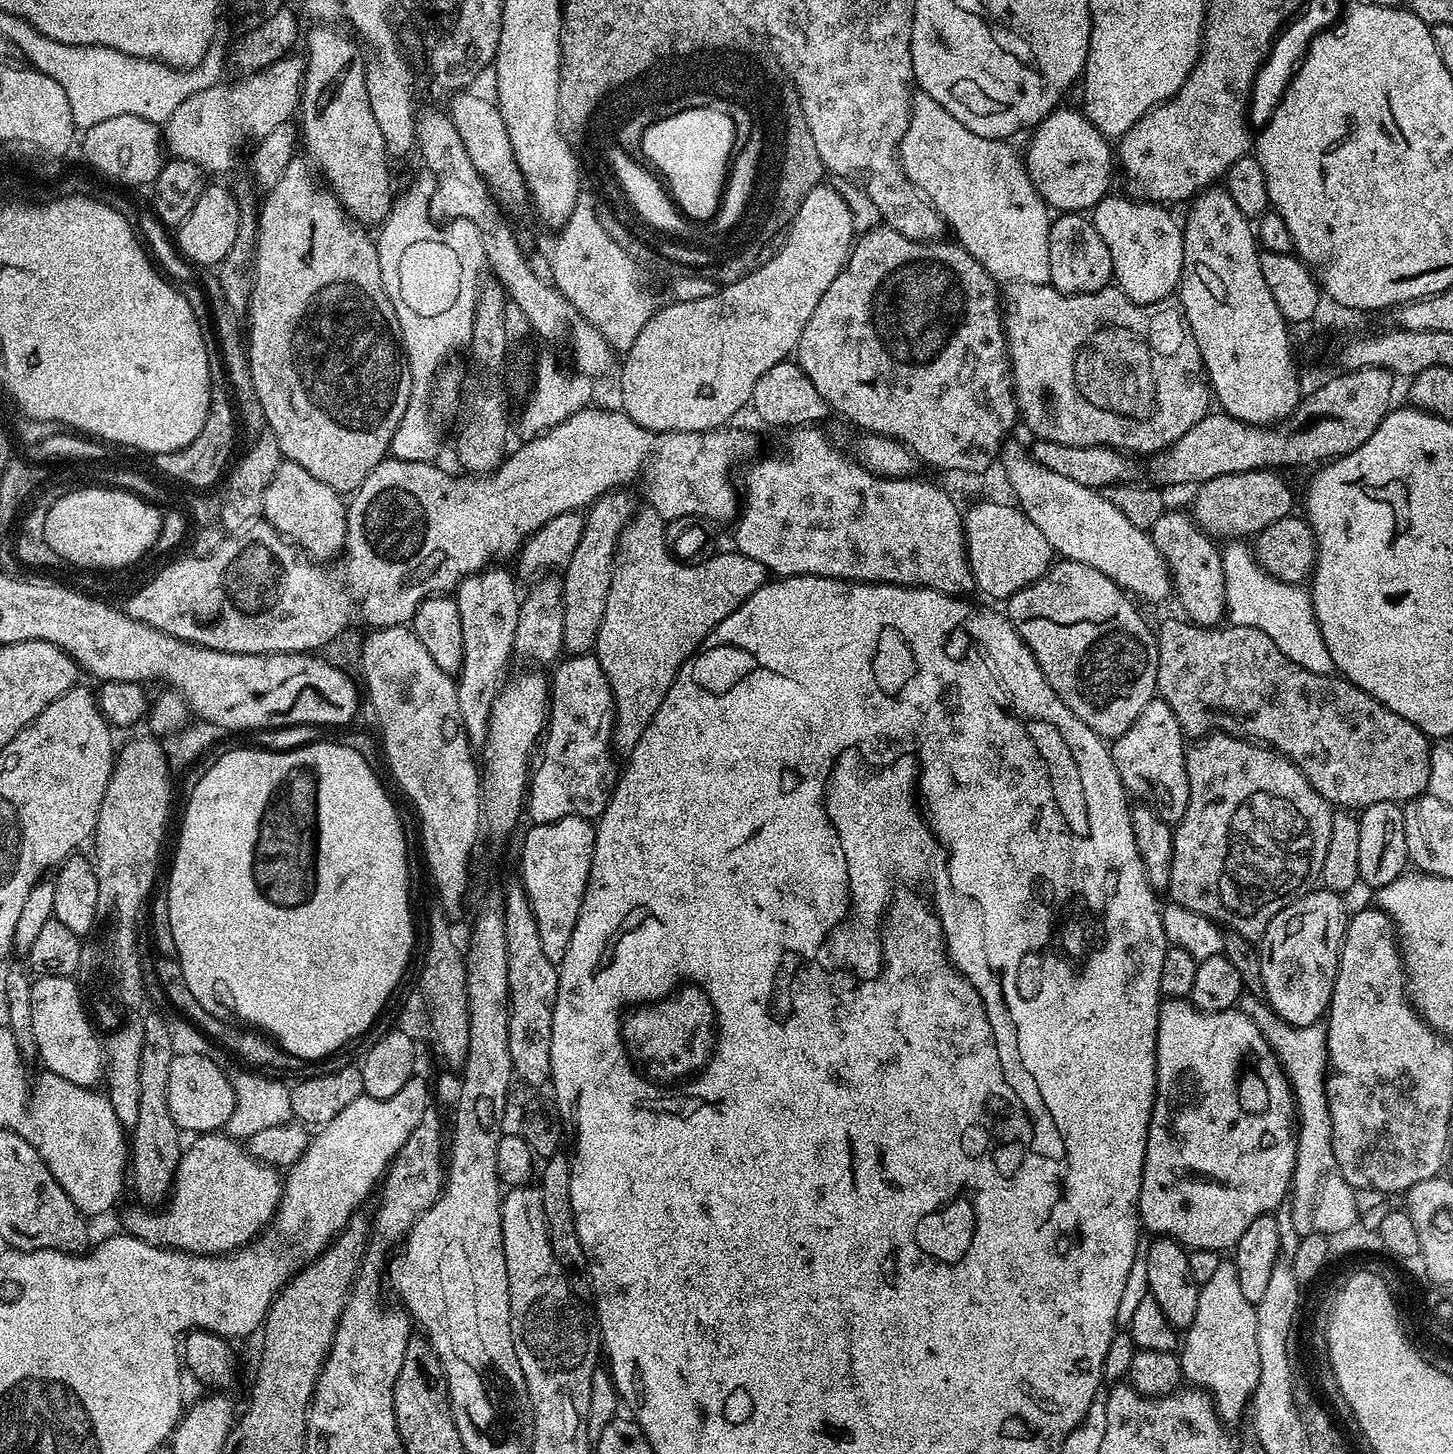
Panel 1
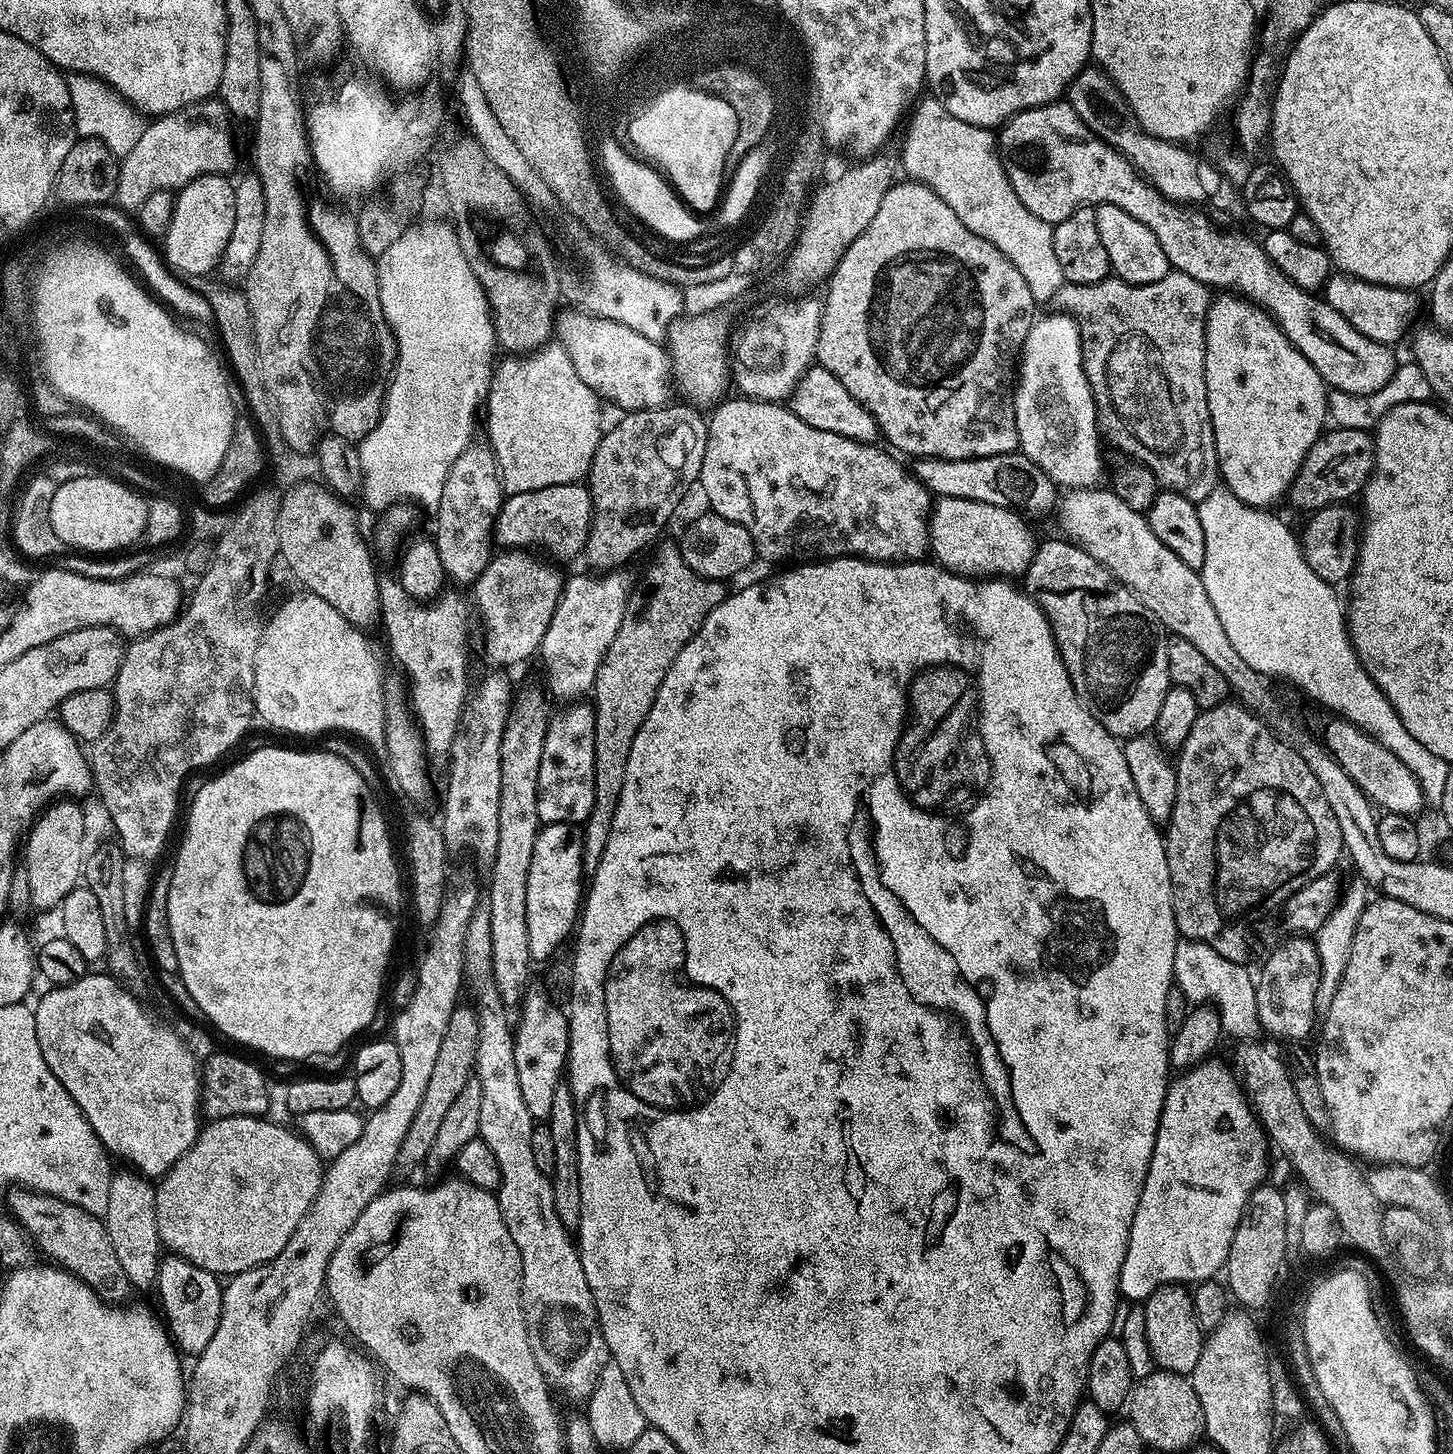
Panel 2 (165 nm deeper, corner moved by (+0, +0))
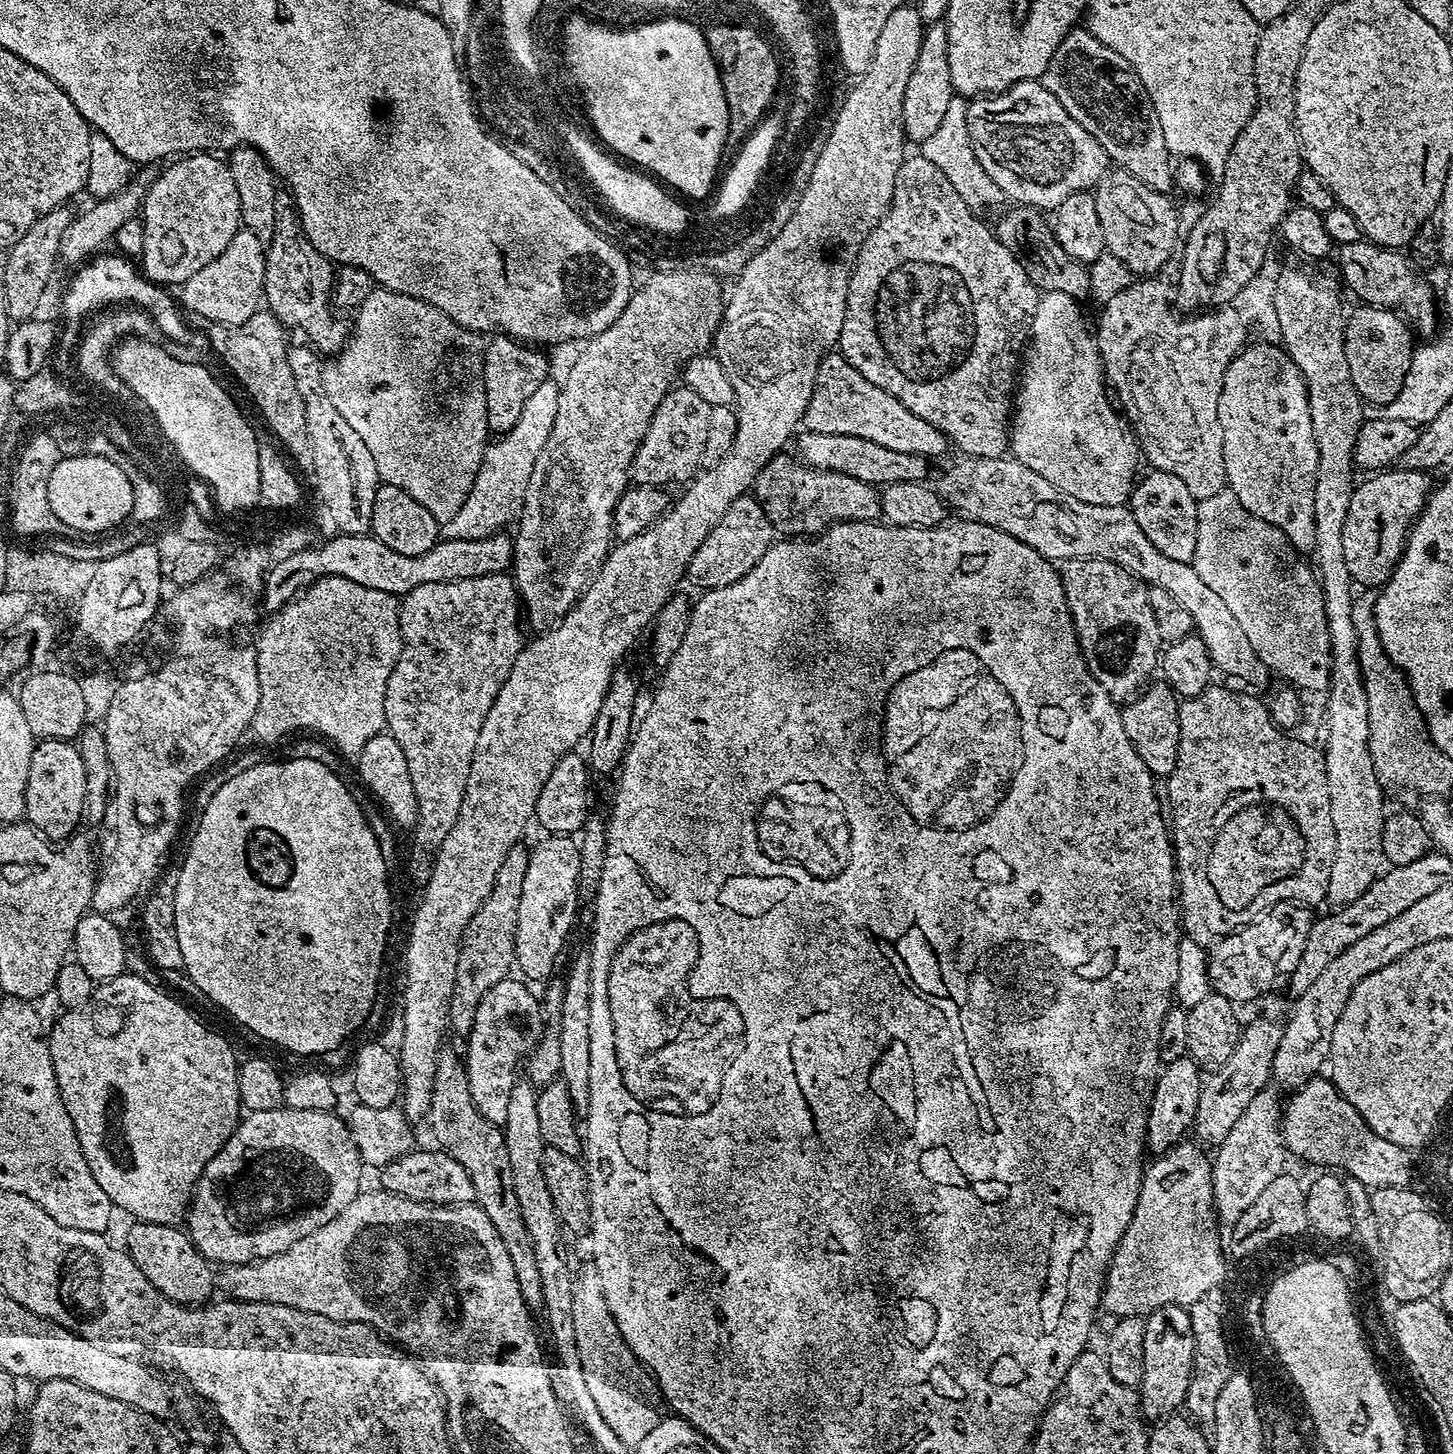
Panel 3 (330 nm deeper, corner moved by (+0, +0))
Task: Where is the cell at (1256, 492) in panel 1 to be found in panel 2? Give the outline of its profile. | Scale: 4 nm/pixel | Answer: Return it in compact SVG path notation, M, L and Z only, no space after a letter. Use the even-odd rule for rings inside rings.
M1333 427L1320 435L1314 446L1310 446L1300 473L1288 489L1287 499L1292 500L1294 507L1307 510L1351 501L1351 496L1359 497L1363 493L1375 464L1376 441L1371 431Z

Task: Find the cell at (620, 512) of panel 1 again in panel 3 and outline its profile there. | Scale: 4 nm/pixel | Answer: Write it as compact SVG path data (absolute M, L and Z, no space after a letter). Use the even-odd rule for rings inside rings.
M687 386L673 387L662 398L658 410L654 410L650 418L646 434L632 459L631 479L640 486L683 485L691 480L704 459L706 422L709 418L710 405L706 398L694 394L694 390Z

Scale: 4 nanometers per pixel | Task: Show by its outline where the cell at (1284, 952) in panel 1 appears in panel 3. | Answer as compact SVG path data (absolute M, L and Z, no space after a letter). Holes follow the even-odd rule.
M1252 1020L1243 1025L1240 1041L1233 1048L1230 1058L1222 1062L1217 1072L1211 1073L1203 1081L1198 1094L1198 1114L1194 1125L1194 1136L1201 1145L1218 1146L1230 1134L1234 1122L1246 1114L1246 1106L1254 1094L1258 1094L1263 1088L1269 1087L1272 1079L1272 1063L1274 1054L1278 1054L1278 1042L1282 1042L1284 1029L1281 1021L1276 1020Z

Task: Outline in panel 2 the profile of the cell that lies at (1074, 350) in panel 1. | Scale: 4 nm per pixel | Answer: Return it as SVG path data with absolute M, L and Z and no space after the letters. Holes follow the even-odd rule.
M1170 270L1158 282L1143 284L1127 284L1119 278L1099 280L1093 284L1069 284L1067 282L1058 290L1054 304L1059 311L1068 313L1080 326L1083 340L1084 368L1093 392L1097 410L1097 426L1099 434L1108 440L1125 457L1144 464L1156 476L1159 482L1169 492L1181 492L1187 500L1199 502L1204 500L1218 486L1220 465L1216 462L1216 443L1210 418L1210 406L1206 402L1206 318L1210 303L1210 289L1207 284L1190 278L1190 274Z

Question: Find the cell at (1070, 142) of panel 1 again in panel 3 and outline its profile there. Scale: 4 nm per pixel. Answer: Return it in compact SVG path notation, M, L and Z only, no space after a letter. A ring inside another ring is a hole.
M1027 80L1010 86L1004 92L997 92L991 98L976 98L968 104L968 129L970 142L974 146L974 154L978 154L978 162L982 162L982 170L998 182L1009 201L1020 206L1037 210L1054 210L1070 194L1095 189L1096 185L1109 175L1110 161L1106 150L1096 137L1090 135L1046 90L1040 80Z

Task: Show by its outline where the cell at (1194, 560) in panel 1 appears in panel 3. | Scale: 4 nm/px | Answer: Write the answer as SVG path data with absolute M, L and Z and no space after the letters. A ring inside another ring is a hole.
M1149 471L1149 476L1142 475L1135 481L1131 492L1130 507L1138 526L1142 526L1142 534L1166 554L1166 558L1174 558L1174 562L1192 564L1196 558L1198 542L1198 510L1197 500L1186 490L1186 482L1169 472Z

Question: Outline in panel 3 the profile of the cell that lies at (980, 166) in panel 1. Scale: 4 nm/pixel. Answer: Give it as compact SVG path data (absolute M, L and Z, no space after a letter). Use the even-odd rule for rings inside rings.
M953 95L938 130L934 130L934 134L924 140L922 152L929 158L935 158L938 170L942 170L942 174L946 174L947 180L950 181L950 186L954 186L954 190L962 194L962 202L966 202L966 206L981 210L980 208L992 208L995 204L1005 203L1004 191L998 186L998 182L994 182L994 178L990 178L990 174L986 174L986 170L982 170L982 162L978 162L978 154L974 154L965 97Z

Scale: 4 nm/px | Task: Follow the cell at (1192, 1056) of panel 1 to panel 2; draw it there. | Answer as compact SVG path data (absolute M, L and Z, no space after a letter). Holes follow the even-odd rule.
M1209 1058L1177 1076L1180 1077L1169 1083L1164 1096L1150 1166L1120 1271L1120 1296L1128 1302L1147 1300L1163 1284L1195 1286L1201 1280L1213 1279L1216 1271L1219 1273L1228 1261L1228 1247L1250 1194L1265 1183L1267 1177L1264 1175L1268 1172L1270 1144L1231 1067Z

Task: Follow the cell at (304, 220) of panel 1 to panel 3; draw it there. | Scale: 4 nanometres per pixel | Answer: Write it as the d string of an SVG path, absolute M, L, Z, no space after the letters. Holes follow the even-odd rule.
M288 206L285 212L283 209L279 213L278 227L267 245L264 261L263 299L267 311L272 312L281 325L289 329L301 328L309 336L307 339L316 352L339 353L350 335L350 328L347 323L344 325L340 320L332 320L334 265L304 237L295 207Z

